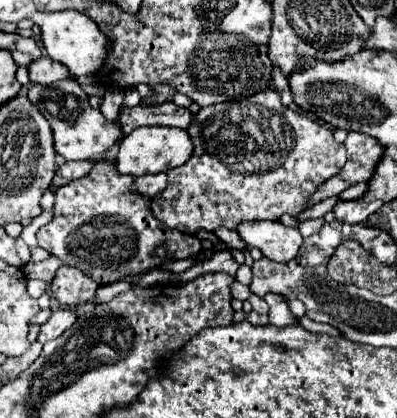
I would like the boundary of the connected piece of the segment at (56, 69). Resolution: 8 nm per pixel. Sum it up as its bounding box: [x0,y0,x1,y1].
[27,56,71,84]

